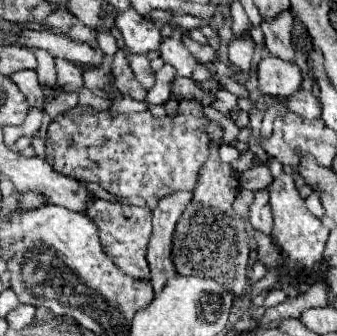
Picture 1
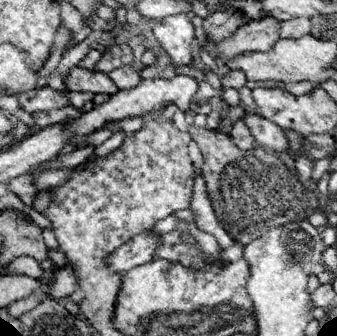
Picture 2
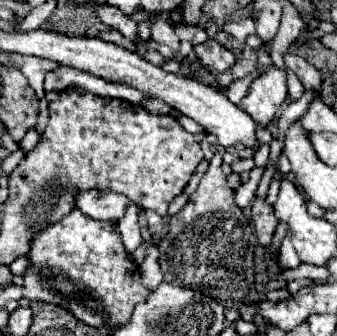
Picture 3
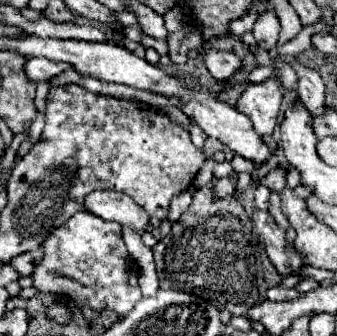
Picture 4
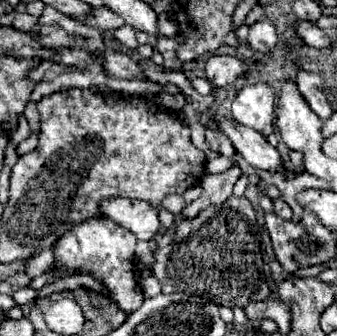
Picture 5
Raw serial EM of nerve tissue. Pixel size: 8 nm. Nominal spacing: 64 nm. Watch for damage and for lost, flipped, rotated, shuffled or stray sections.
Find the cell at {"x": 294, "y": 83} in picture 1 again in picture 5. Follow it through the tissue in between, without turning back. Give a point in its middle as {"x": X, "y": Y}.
{"x": 254, "y": 108}

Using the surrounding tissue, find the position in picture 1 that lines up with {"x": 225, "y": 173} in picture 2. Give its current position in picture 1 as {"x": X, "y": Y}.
{"x": 206, "y": 212}

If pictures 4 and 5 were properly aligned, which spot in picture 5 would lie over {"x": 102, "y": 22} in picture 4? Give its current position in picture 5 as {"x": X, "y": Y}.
{"x": 98, "y": 22}

